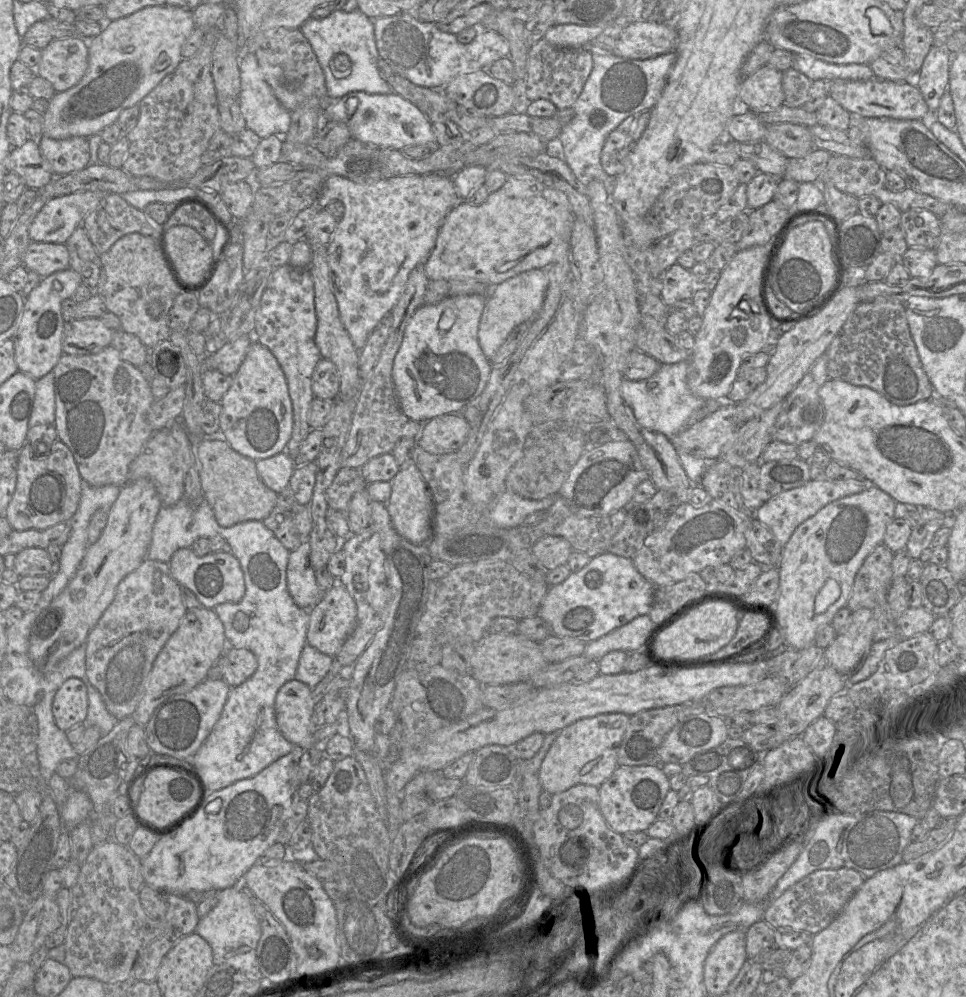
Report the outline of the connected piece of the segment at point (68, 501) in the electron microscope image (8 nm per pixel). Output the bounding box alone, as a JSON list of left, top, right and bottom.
[5,439,82,530]

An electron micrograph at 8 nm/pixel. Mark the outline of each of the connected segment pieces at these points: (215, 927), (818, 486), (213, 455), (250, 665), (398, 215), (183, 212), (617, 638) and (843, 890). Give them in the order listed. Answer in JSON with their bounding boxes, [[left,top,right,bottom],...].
[[185,888,262,980],[754,479,868,547],[197,431,278,527],[222,647,258,687],[317,173,460,350],[167,203,225,256],[583,615,652,661],[763,868,865,935]]

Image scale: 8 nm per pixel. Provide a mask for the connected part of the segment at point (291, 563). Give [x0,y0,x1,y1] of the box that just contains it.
[287,541,323,609]

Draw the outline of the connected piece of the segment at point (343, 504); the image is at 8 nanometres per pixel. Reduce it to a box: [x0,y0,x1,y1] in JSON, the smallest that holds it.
[326,468,366,514]

